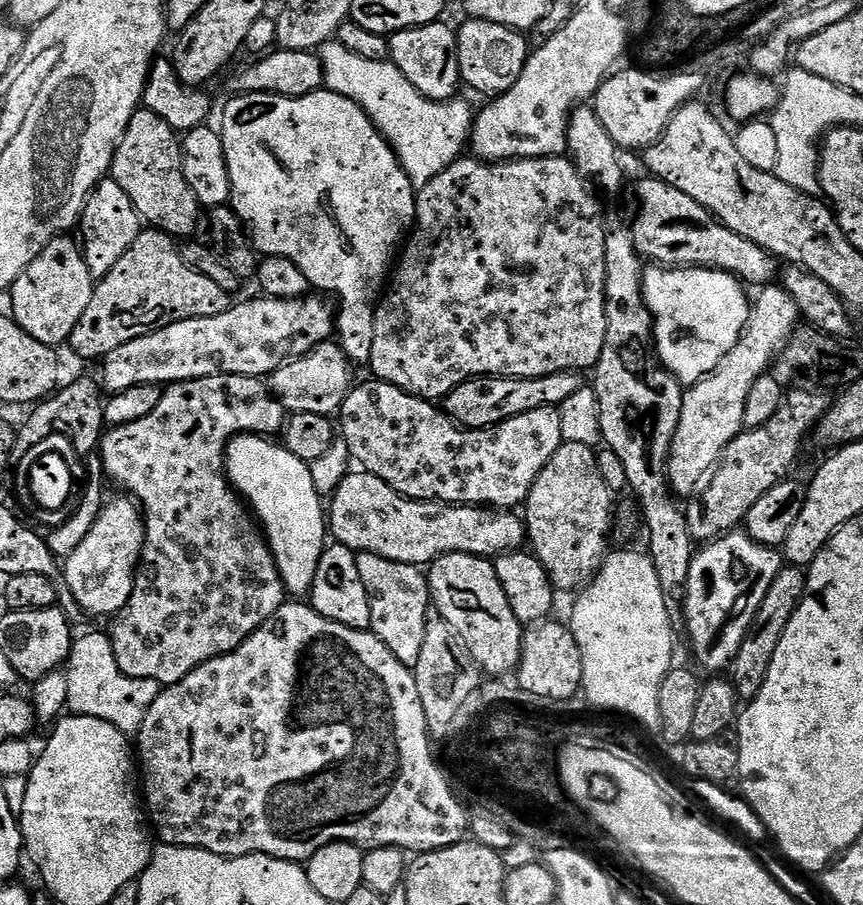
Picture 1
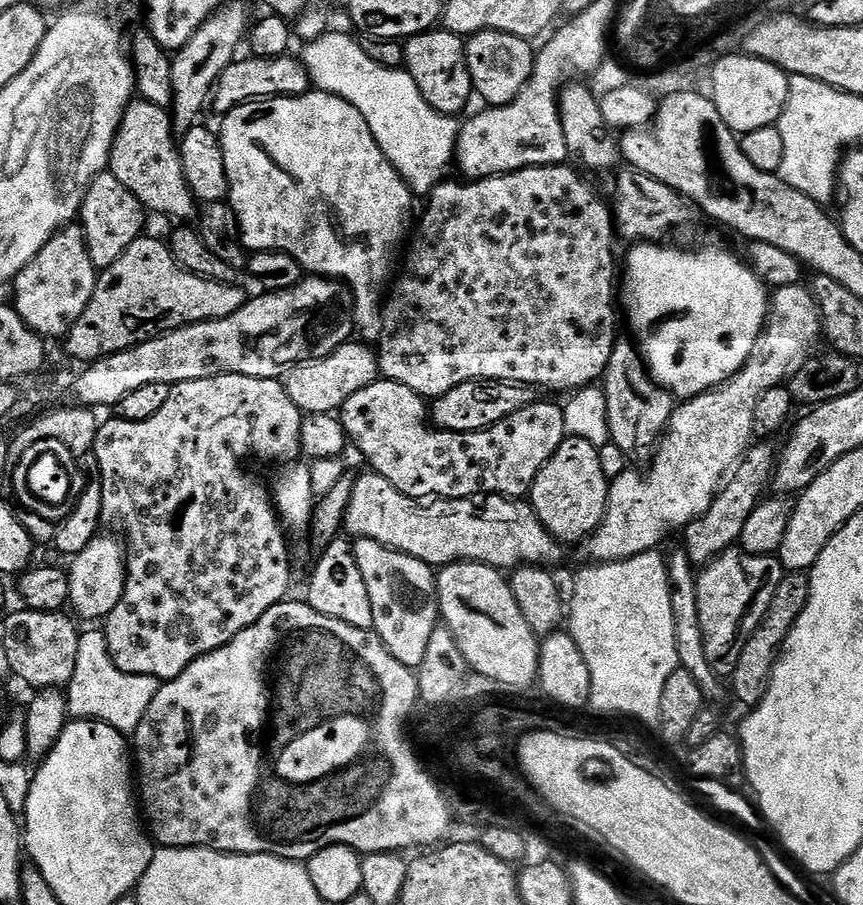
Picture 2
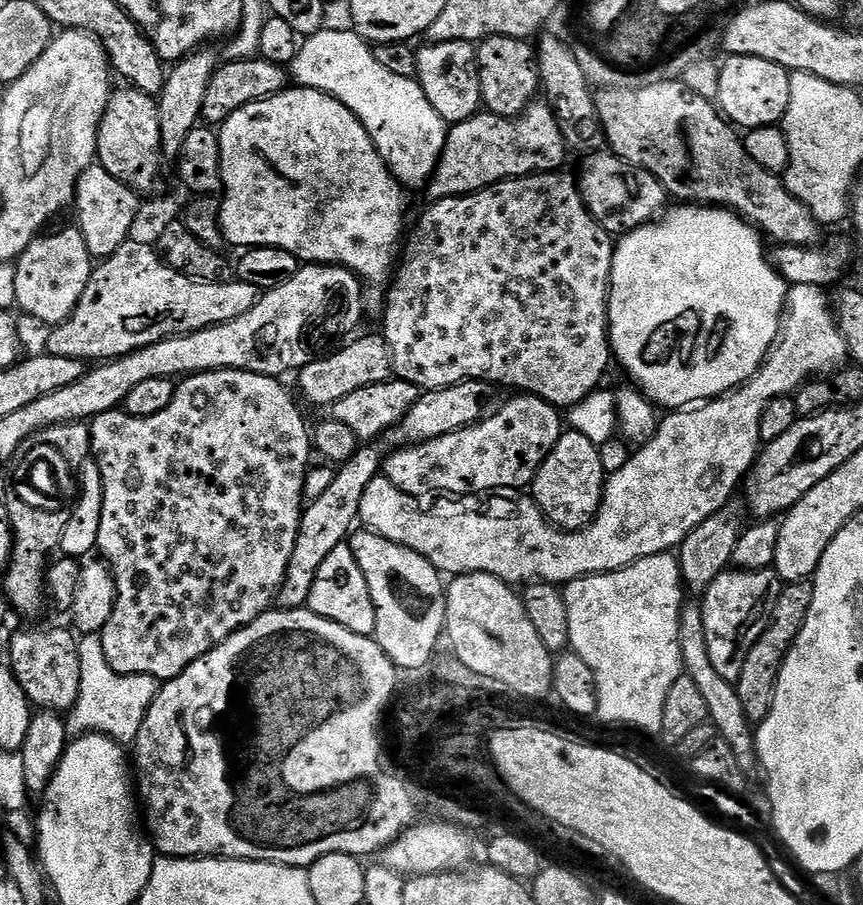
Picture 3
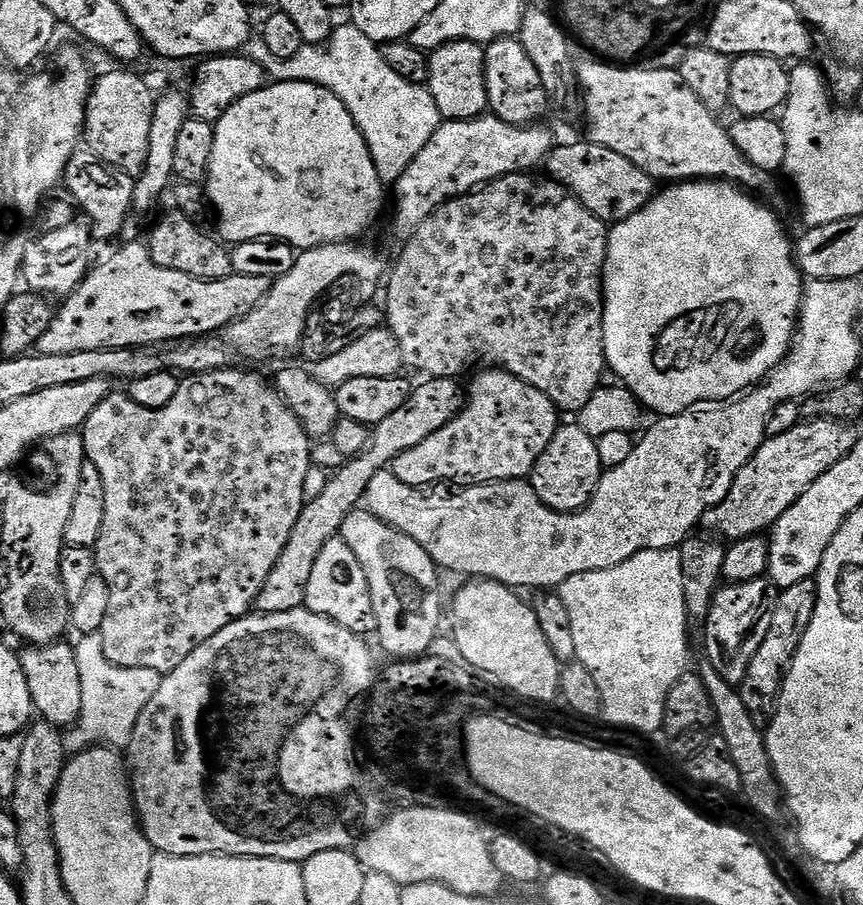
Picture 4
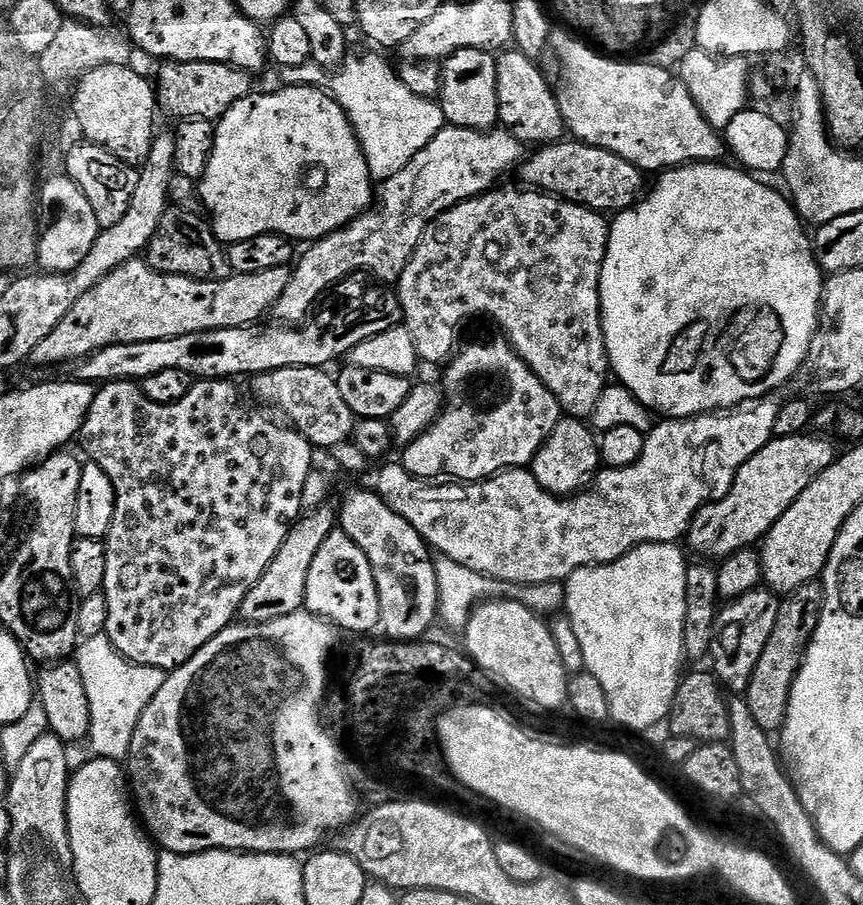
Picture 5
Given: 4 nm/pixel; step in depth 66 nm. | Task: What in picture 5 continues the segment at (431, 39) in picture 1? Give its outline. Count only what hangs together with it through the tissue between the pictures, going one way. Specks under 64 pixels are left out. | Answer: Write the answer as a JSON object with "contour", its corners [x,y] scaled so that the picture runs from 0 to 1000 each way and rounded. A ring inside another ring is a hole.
{"contour":[[[531,55],[512,67],[512,95],[508,114],[516,138],[564,146],[579,135],[577,126],[577,75],[575,62],[567,55]]]}

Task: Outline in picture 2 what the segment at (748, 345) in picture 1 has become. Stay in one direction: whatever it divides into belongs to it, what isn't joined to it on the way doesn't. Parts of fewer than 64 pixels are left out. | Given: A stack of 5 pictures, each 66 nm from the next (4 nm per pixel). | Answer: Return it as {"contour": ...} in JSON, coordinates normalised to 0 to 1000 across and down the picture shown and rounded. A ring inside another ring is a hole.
{"contour":[[[930,313],[898,319],[892,327],[885,366],[874,378],[871,390],[862,404],[840,424],[833,424],[831,429],[816,433],[812,438],[794,441],[780,450],[776,466],[769,474],[769,480],[753,508],[756,522],[745,526],[742,522],[725,519],[720,526],[708,527],[702,568],[695,582],[679,598],[683,620],[708,623],[711,619],[729,619],[745,610],[764,607],[764,601],[778,588],[787,589],[801,575],[808,575],[810,570],[818,568],[837,531],[857,512],[862,501],[873,490],[874,449],[878,449],[878,440],[883,440],[888,431],[905,428],[914,419],[919,403],[930,399],[940,390],[936,388],[940,387],[941,379],[948,373],[951,375],[951,371],[950,345],[946,340],[940,322]]]}

